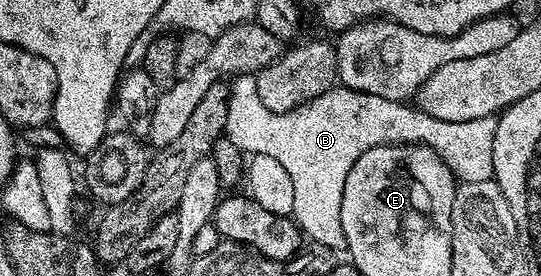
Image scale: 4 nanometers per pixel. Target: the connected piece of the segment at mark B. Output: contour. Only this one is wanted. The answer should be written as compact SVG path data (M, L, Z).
M240 74L230 85L229 111L226 117L224 137L235 144L244 154L271 156L285 167L293 183L293 221L312 243L324 245L339 252L347 245L341 228L341 197L344 184L353 164L369 150L388 144L418 144L428 146L441 156L441 160L452 170L459 182L489 182L495 177L493 168L493 136L496 119L446 122L424 114L406 103L392 103L372 93L358 93L344 86L334 86L305 105L289 112L270 112L257 96L255 74Z

